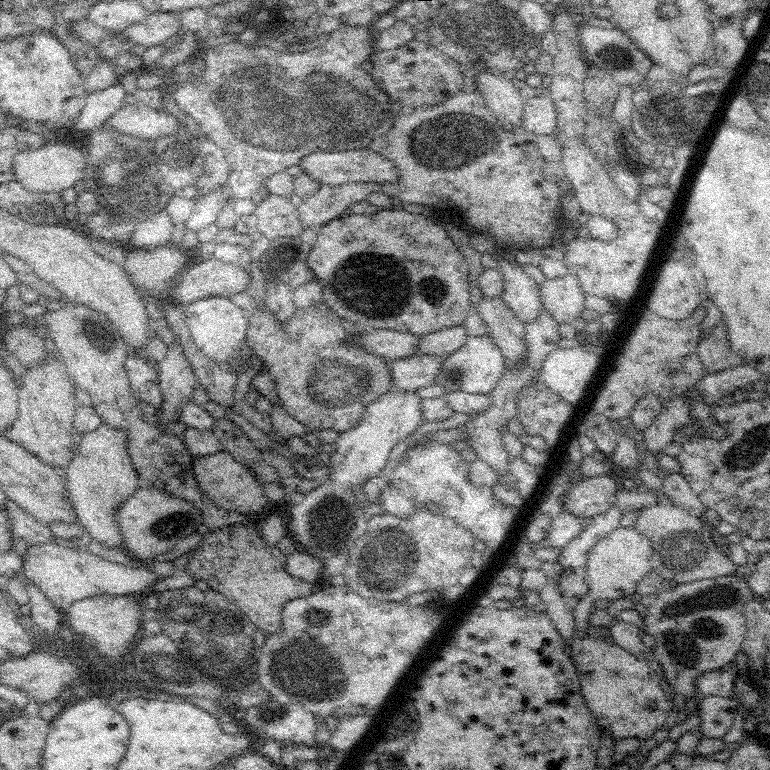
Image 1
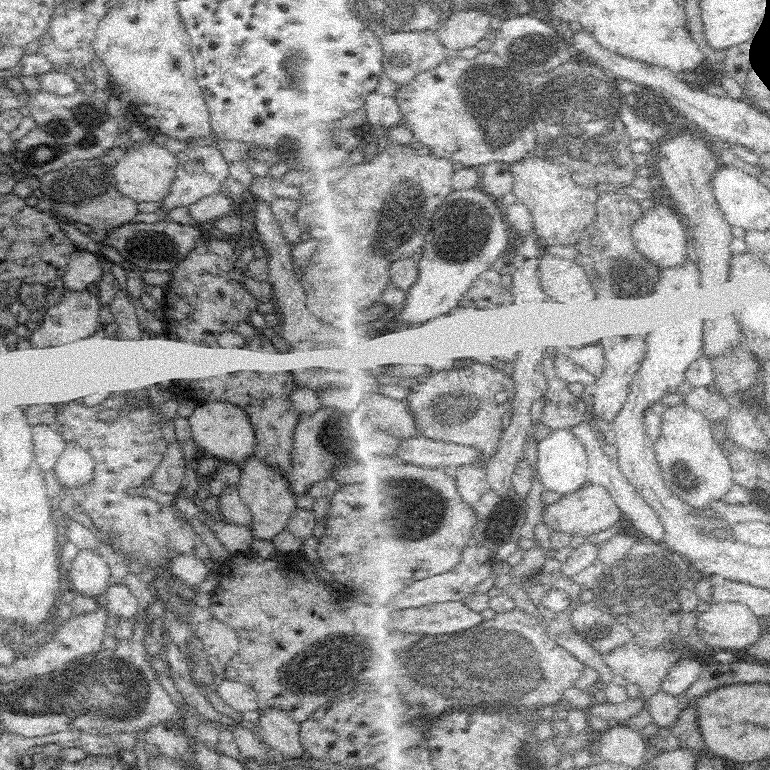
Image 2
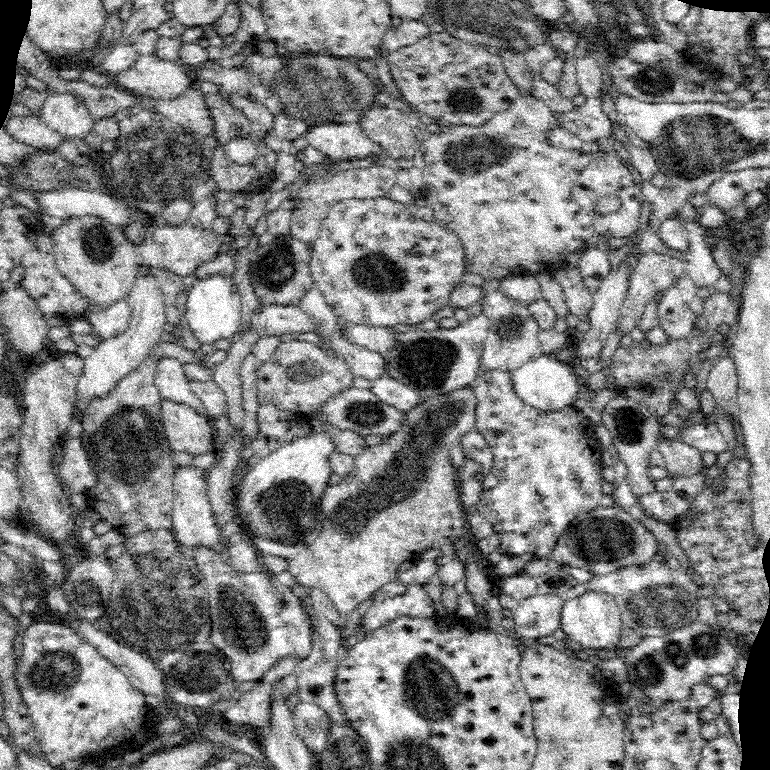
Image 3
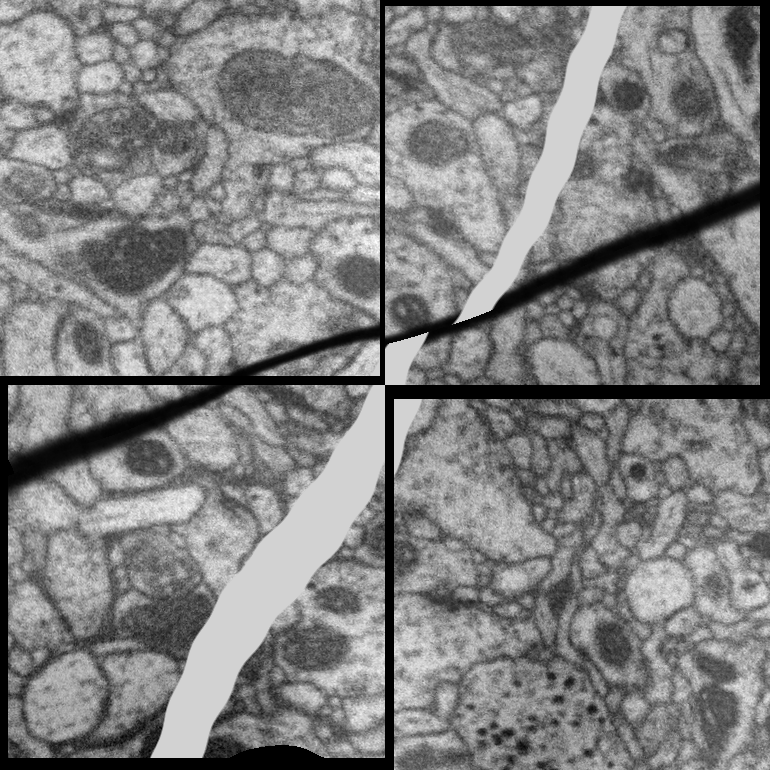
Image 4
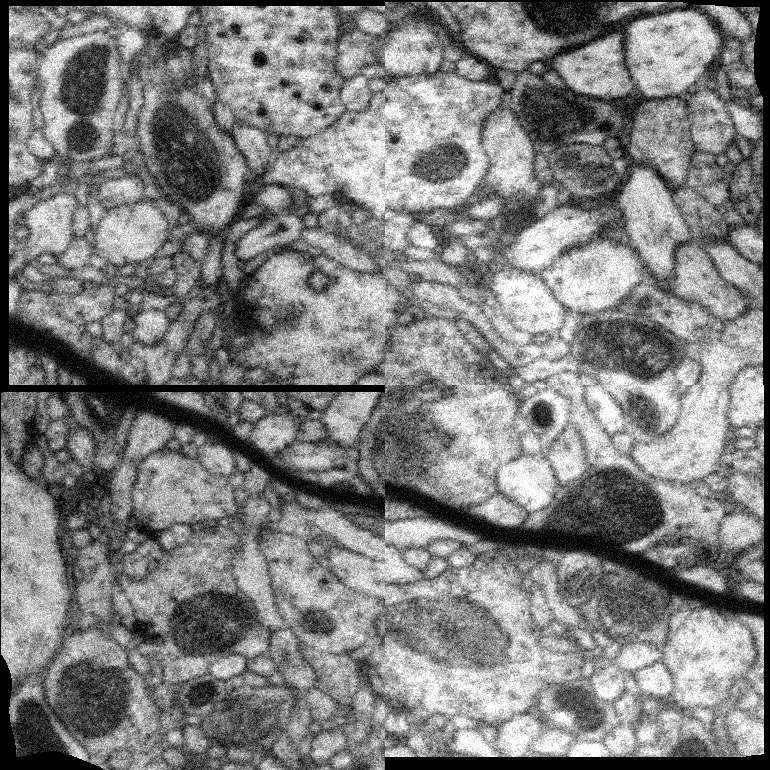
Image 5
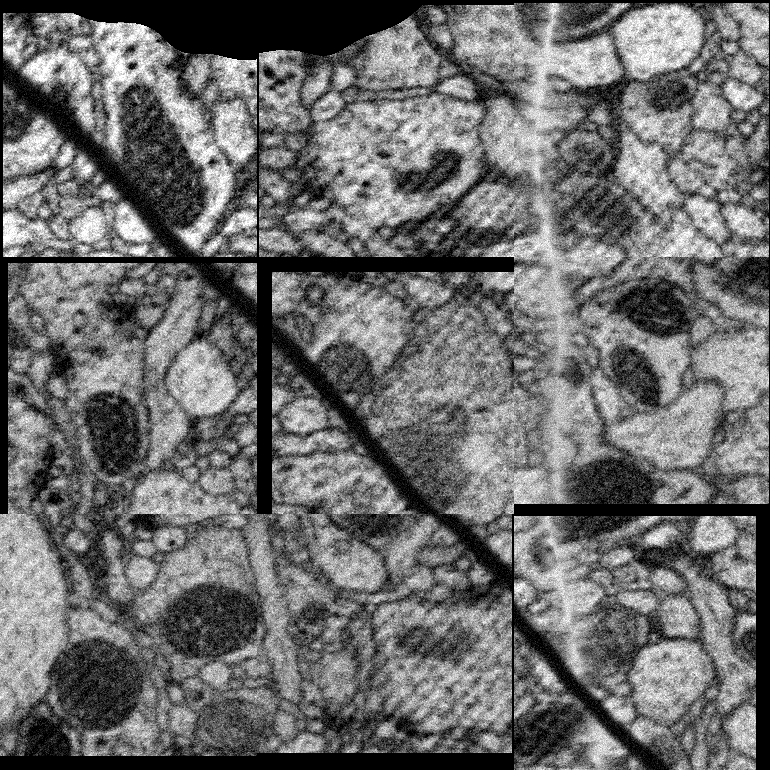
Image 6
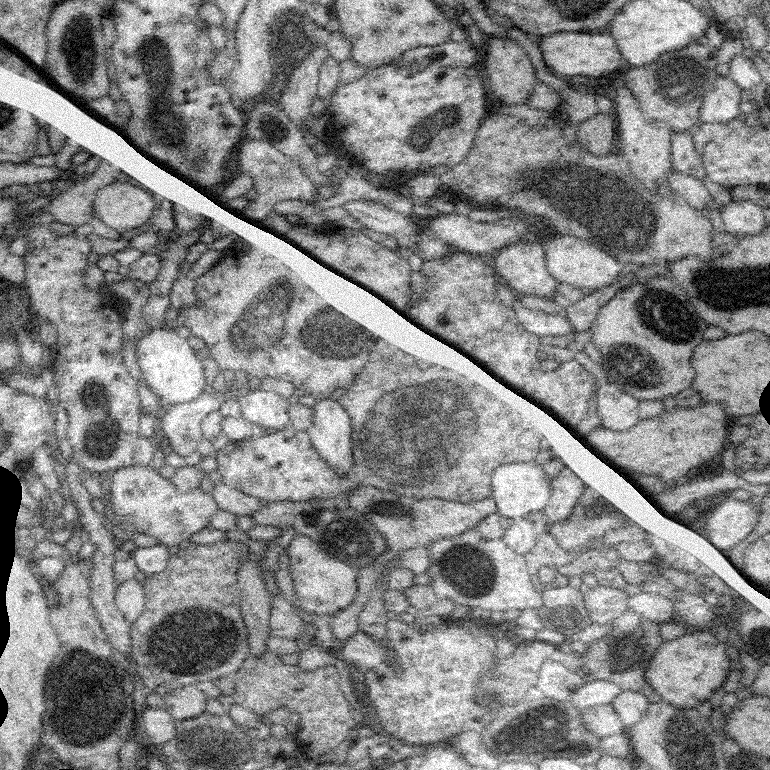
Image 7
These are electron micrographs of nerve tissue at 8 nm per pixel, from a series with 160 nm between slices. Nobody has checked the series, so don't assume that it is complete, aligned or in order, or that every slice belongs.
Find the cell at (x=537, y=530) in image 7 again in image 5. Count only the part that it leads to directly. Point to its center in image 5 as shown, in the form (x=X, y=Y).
(x=329, y=526)

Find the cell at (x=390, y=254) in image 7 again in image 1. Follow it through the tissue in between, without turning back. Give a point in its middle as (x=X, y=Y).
(x=433, y=475)

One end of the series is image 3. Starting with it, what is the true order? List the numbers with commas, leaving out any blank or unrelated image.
3, 2, 1, 4, 5, 6, 7

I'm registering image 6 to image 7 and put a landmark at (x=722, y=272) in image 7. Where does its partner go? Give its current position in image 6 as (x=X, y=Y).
(x=716, y=257)

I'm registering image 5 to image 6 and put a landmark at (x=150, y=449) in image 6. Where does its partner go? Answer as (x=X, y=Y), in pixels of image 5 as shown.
(x=145, y=420)

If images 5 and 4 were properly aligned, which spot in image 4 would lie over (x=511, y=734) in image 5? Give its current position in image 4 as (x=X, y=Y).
(x=242, y=0)

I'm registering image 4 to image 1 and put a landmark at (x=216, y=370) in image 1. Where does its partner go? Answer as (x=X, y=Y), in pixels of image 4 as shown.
(x=193, y=356)

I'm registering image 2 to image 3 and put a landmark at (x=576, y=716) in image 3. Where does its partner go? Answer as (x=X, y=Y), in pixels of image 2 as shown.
(x=154, y=78)

